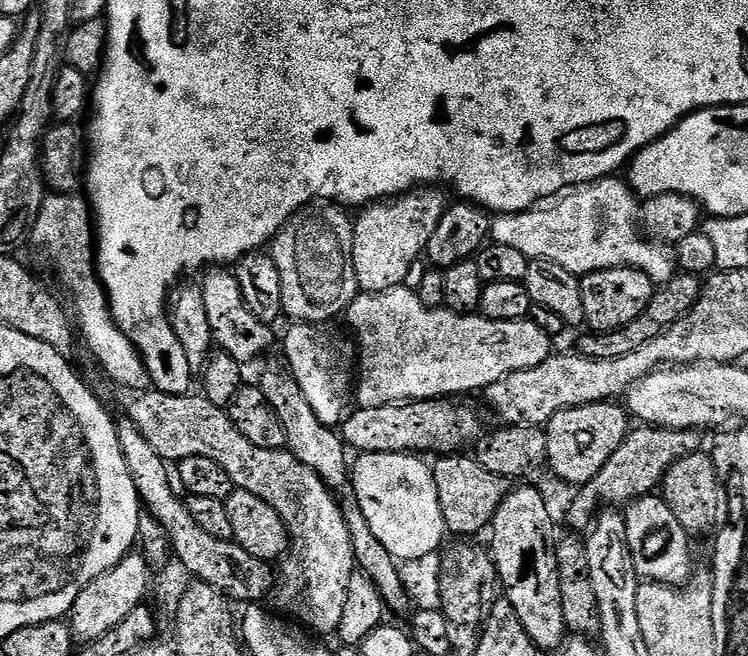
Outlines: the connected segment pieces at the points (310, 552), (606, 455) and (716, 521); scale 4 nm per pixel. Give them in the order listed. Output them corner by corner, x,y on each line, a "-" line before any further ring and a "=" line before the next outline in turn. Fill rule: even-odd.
159,390
138,392
125,395
124,408
127,419
142,430
142,436
162,459
179,462
186,458
210,458
230,474
233,485
241,492
258,494
262,502
274,506
274,510
282,518
288,528
290,554
283,557
278,568
278,587
275,589
276,604
281,613
287,614
293,621
299,622
305,629
316,632
335,634
338,622
342,622
342,609
346,602
346,586
350,586
350,578
358,570
354,558
354,548
350,546
350,532
346,530
346,520
340,509
340,502
334,493
324,485
322,480
308,466
302,466
294,454
283,448
278,450
262,450
254,446
254,442
242,438
228,417
227,411
214,402
210,402
203,394
175,396
=
616,402
578,406
554,414
546,425
547,467
552,467
553,474
568,484
588,484
610,462
610,454
622,446
630,431
628,420
629,413
=
701,450
674,462
670,470
664,475
662,485
662,499
670,510
674,510
674,518
684,527
689,537
704,536
715,533
724,527
728,518
729,489
725,481
718,474
711,455

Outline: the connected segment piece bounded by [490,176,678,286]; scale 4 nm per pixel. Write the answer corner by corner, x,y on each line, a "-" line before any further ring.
607,176
605,180
595,180
592,184
581,186
553,199
549,204
552,204
549,208
537,206
527,212
507,212
497,215
492,220
491,243
519,250
521,254
526,254
529,262
545,260
556,263
558,266
562,266
562,270
578,277
611,268
637,268
652,279
653,285
663,286
677,275
678,265
673,253
665,245
645,238
638,231
640,214
638,197
623,179

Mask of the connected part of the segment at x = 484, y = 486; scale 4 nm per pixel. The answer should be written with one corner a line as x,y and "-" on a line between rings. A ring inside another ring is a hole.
444,454
437,460
440,461
433,463
431,470
434,474
434,486
438,488
438,503
442,506
445,529
451,535
453,532
454,535
460,536
456,538
472,538
468,536
478,535
483,528
485,531
495,518
498,506
502,506
502,502
508,497
510,481
498,474
490,474
490,470
486,470
479,460
468,454

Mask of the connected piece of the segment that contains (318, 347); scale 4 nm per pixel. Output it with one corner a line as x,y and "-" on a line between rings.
296,322
291,327
292,329
282,336
284,356
288,359
287,371
291,372
298,386
302,386
306,402
310,402
314,414
318,414
318,422
322,422
328,428
336,428
348,415
354,400
354,365
358,360
357,349
347,335
335,336
332,332
324,332
328,330
315,324

